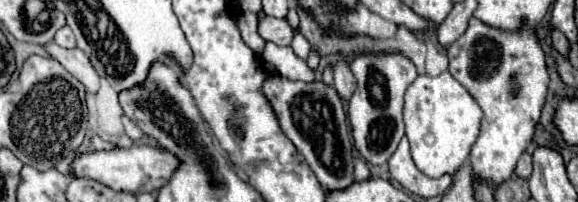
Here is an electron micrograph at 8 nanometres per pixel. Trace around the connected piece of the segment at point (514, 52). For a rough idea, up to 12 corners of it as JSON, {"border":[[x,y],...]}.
{"border":[[470,18],[450,74],[484,112],[480,180],[512,176],[550,74],[536,30]]}

